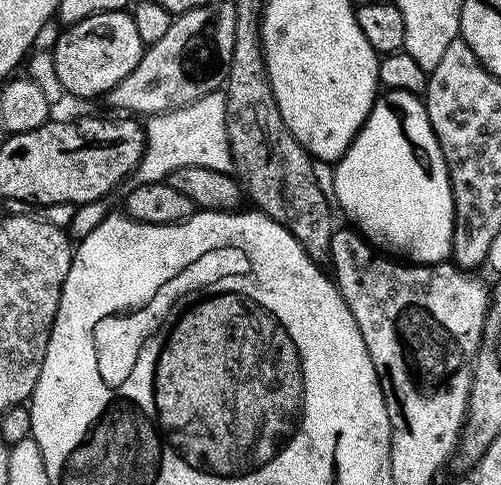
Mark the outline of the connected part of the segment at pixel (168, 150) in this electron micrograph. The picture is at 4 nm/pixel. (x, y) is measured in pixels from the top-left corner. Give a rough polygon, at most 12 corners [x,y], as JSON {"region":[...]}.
{"region":[[225,93],[144,121],[128,183],[179,167],[233,172]]}

